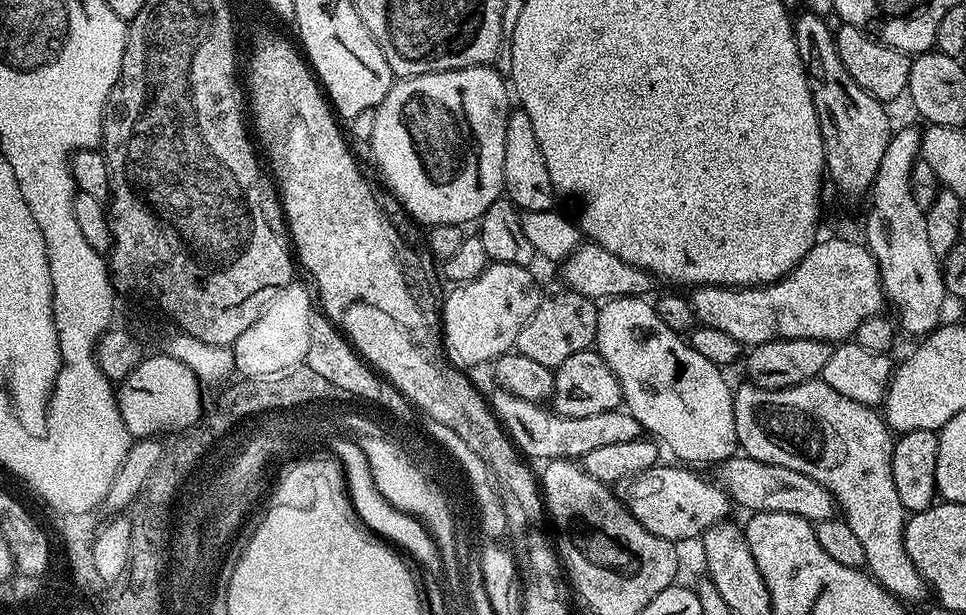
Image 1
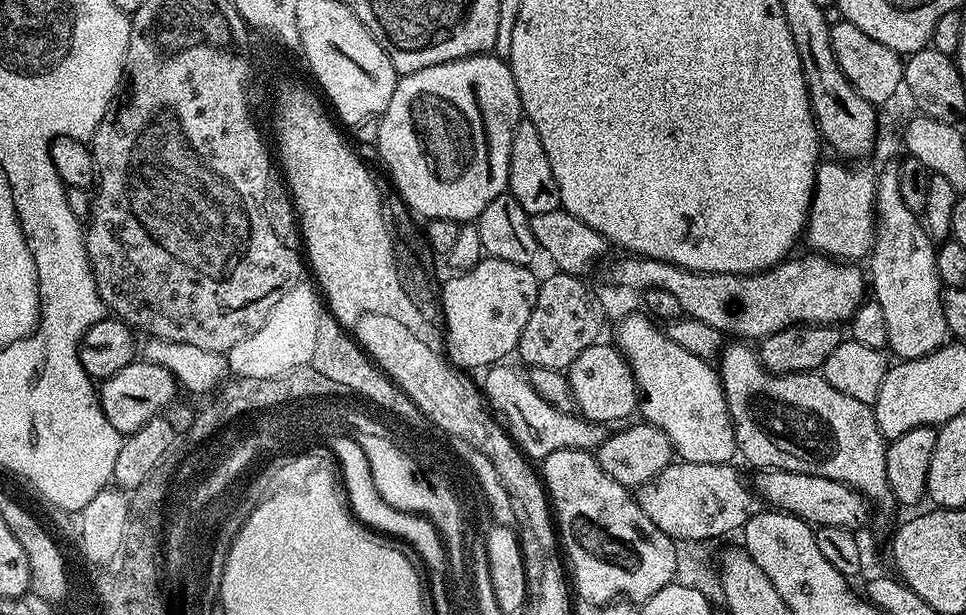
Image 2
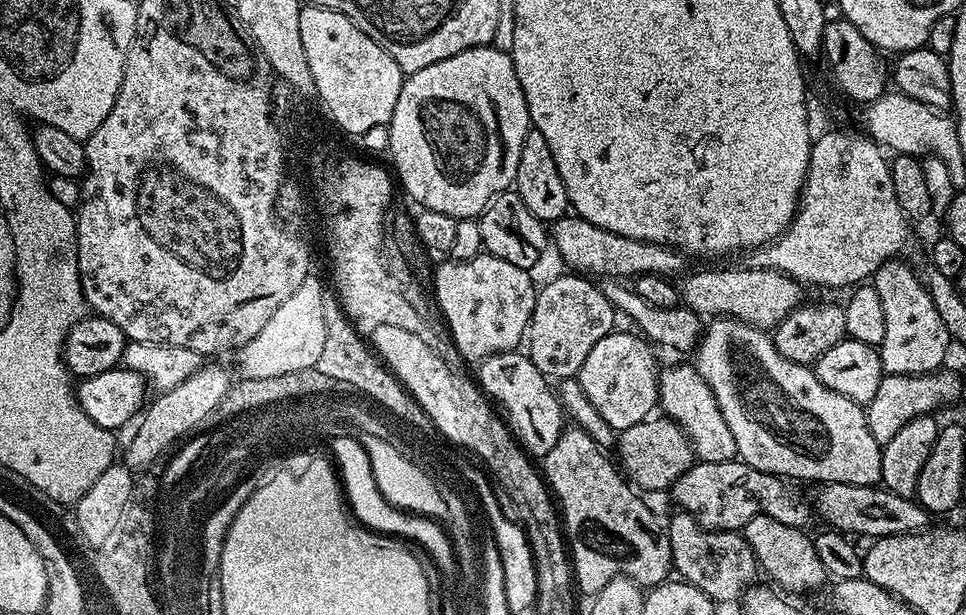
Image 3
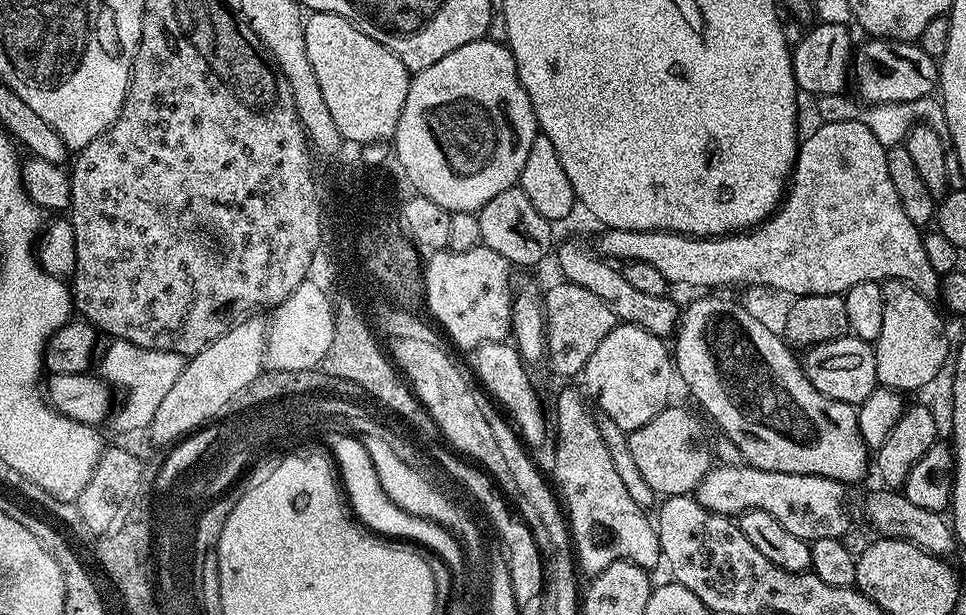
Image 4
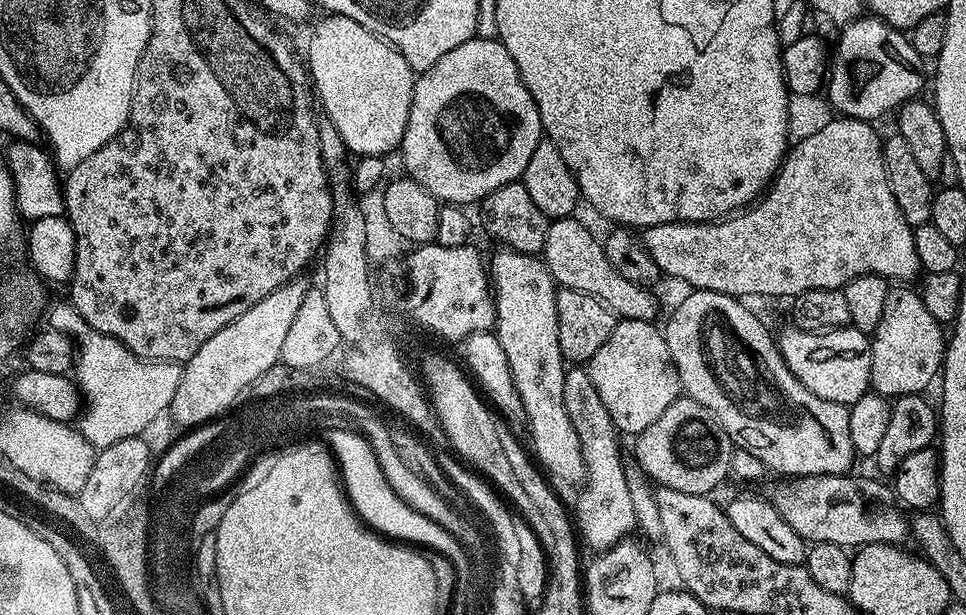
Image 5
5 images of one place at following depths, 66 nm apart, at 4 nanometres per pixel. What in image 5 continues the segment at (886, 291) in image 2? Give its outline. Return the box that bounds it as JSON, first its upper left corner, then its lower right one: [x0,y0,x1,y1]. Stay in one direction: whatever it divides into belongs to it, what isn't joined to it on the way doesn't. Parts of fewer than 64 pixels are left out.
[871,286,945,398]

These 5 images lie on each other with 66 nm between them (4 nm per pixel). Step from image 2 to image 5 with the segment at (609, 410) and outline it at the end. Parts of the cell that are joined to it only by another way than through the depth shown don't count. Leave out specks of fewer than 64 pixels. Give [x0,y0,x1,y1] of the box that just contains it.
[586,320,682,437]

